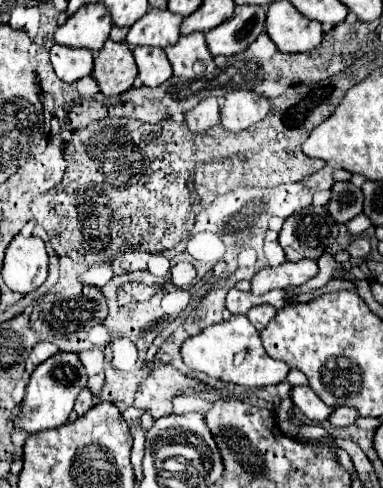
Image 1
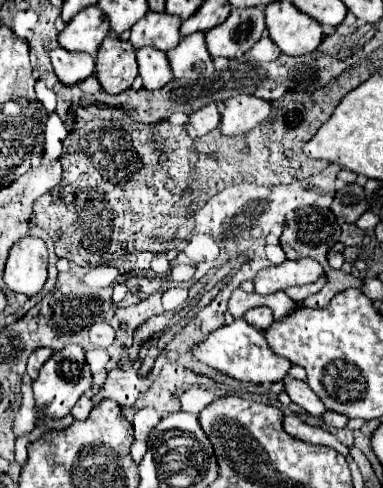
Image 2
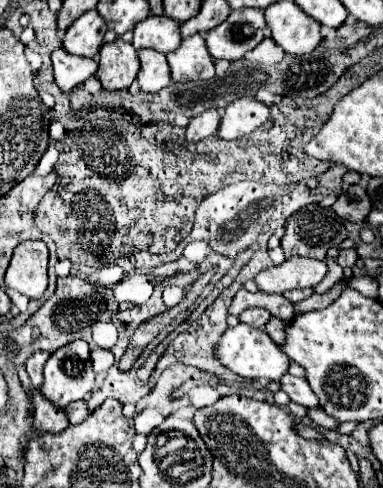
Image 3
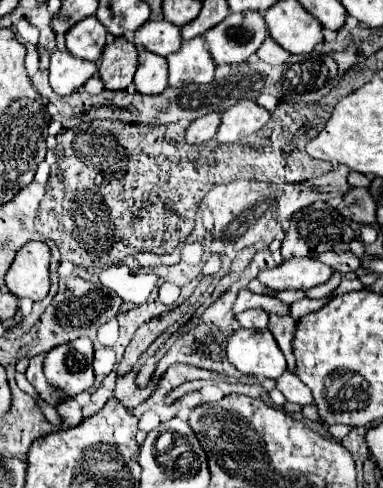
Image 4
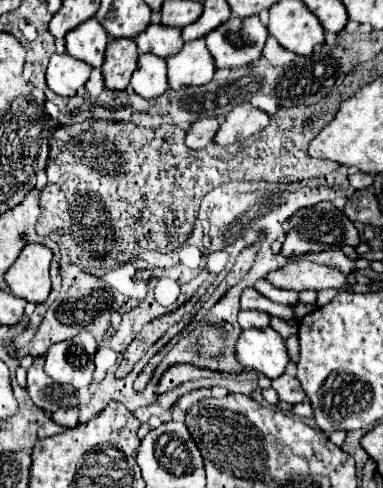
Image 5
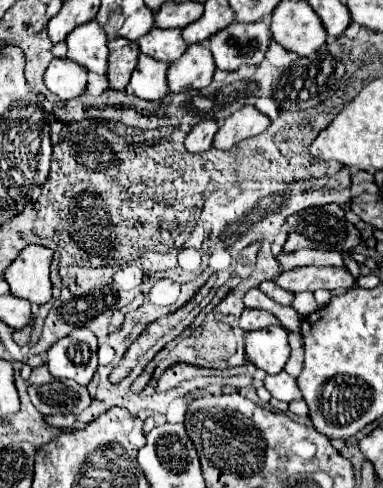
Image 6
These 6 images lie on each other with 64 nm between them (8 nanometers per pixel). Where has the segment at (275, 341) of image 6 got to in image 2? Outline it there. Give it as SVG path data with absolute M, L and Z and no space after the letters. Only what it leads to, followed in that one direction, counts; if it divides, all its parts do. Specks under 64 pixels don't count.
M236 318L232 324L212 330L206 336L206 340L200 340L198 344L194 344L190 352L198 362L204 362L206 366L210 366L230 378L236 378L242 382L252 382L252 384L262 384L262 386L270 386L274 382L284 380L284 376L288 374L288 370L292 366L286 358L276 356L268 348L264 334L258 332L256 328L252 328L244 318Z

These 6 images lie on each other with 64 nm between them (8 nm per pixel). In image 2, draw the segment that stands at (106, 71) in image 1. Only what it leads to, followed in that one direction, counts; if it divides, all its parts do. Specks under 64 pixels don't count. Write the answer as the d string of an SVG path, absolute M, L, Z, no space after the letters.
M106 38L96 54L96 78L108 94L128 90L138 76L136 54L130 42L120 38Z

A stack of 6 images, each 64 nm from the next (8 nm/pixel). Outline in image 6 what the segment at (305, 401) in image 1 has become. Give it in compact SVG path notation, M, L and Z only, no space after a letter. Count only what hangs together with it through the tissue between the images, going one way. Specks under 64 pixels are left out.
M280 372L278 376L266 376L264 378L264 386L270 390L270 394L276 400L284 400L284 402L292 402L292 400L300 400L300 388L296 378L288 376L286 372Z

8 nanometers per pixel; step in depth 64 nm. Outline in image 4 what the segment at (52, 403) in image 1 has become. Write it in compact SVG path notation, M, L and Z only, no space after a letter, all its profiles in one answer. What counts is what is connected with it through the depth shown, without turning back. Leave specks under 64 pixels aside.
M86 336L56 346L44 360L48 384L60 390L64 398L76 398L78 394L88 392L94 386L92 354L92 342Z

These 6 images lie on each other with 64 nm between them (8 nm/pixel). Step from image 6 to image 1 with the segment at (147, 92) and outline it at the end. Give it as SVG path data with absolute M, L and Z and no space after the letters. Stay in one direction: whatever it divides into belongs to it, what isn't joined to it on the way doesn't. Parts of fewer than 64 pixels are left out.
M148 46L134 48L134 58L138 64L138 76L150 88L156 88L158 84L166 82L172 76L172 66L168 64L164 50L160 48L148 48Z

